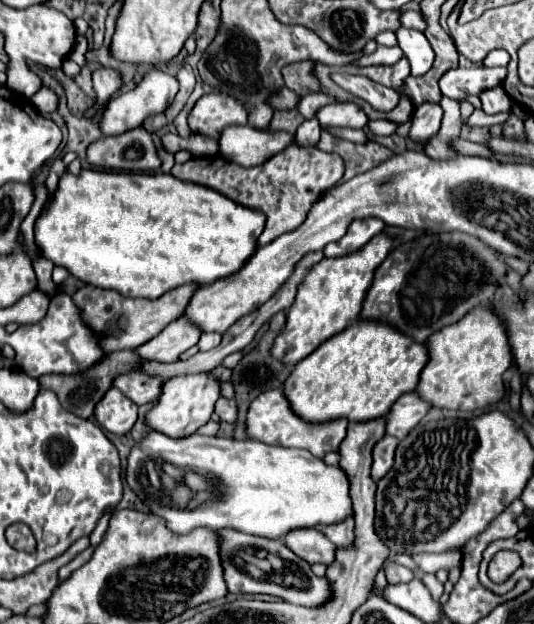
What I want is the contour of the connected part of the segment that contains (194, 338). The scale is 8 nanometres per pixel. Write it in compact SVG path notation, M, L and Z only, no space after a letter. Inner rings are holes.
M178 318L170 322L158 336L148 340L146 344L138 346L136 352L144 360L158 360L158 362L174 362L178 356L194 346L200 338L200 330L190 322Z

